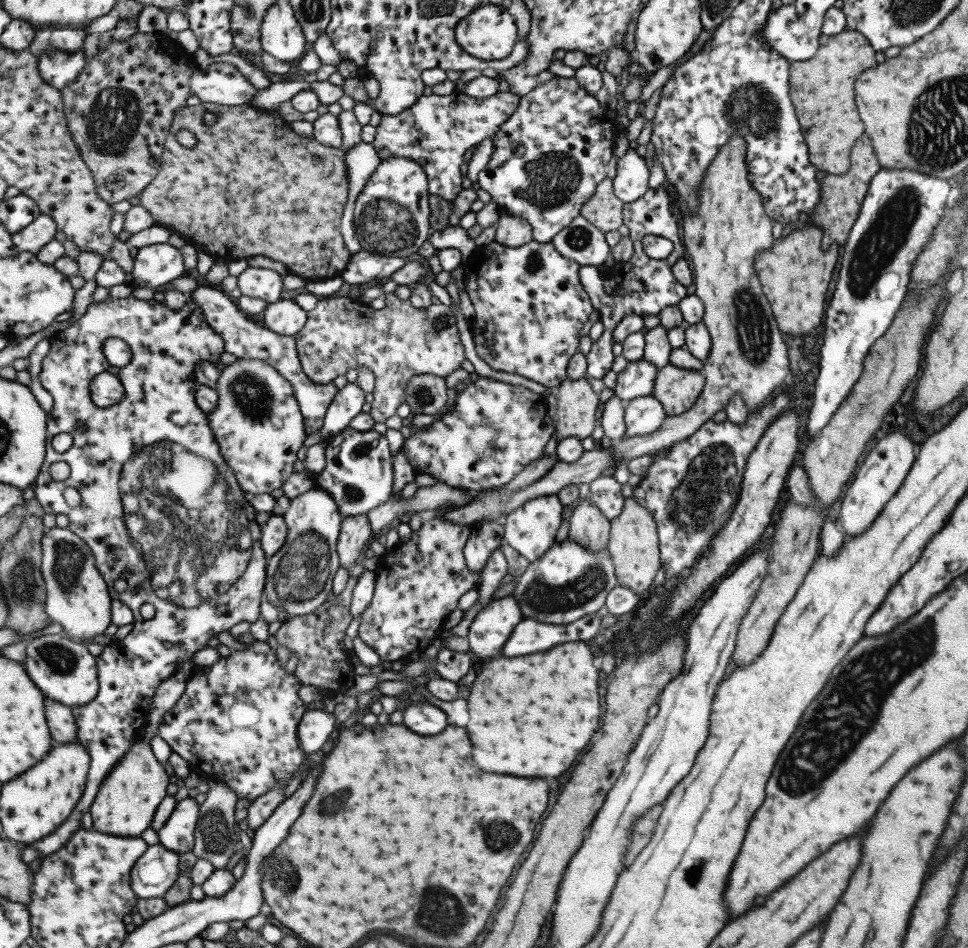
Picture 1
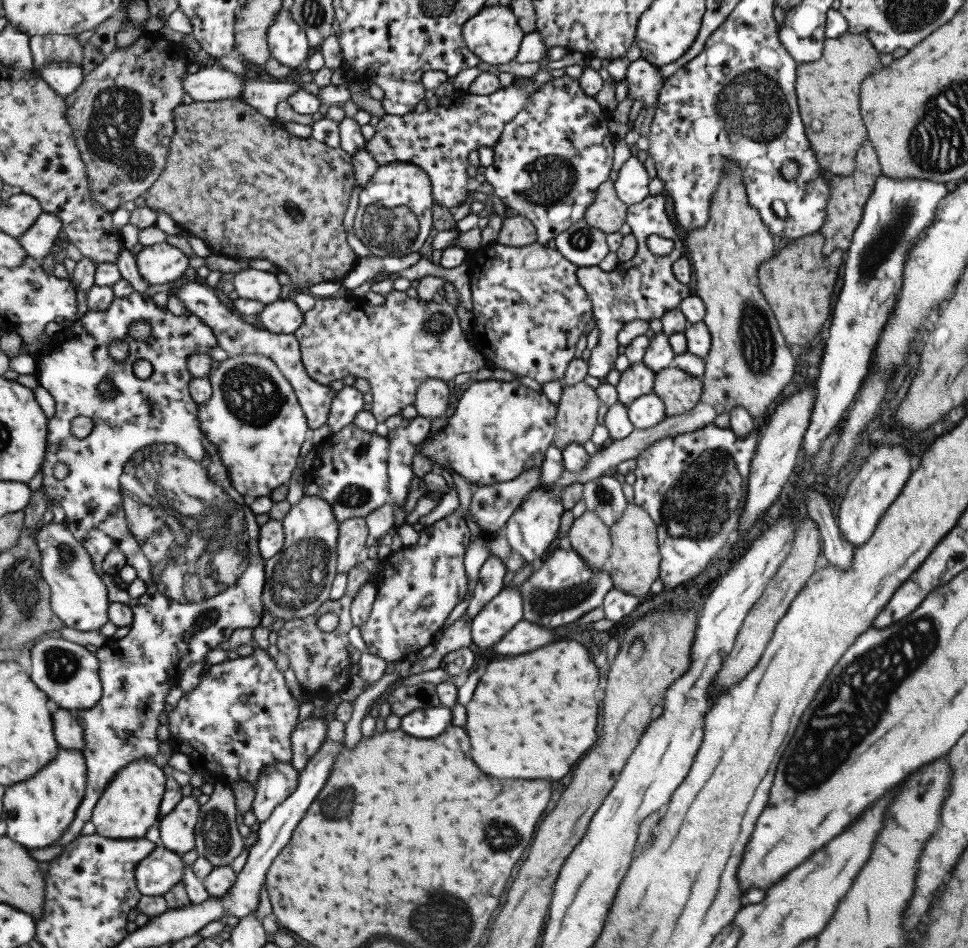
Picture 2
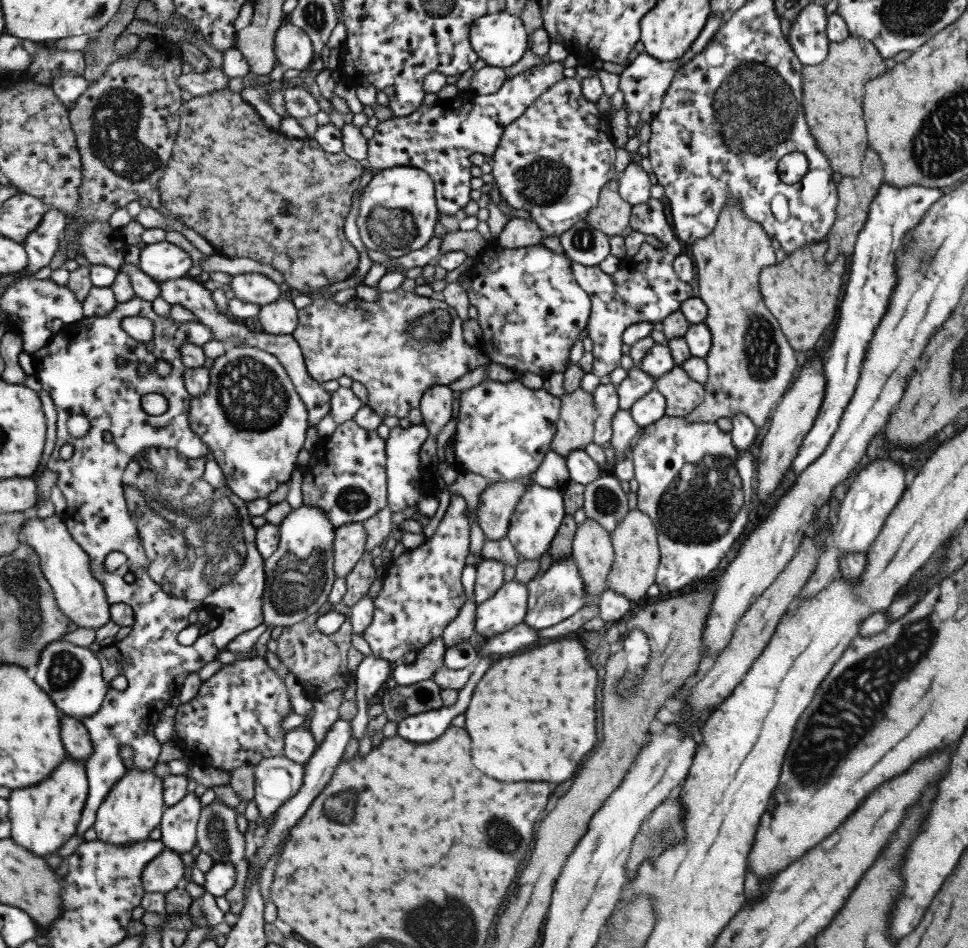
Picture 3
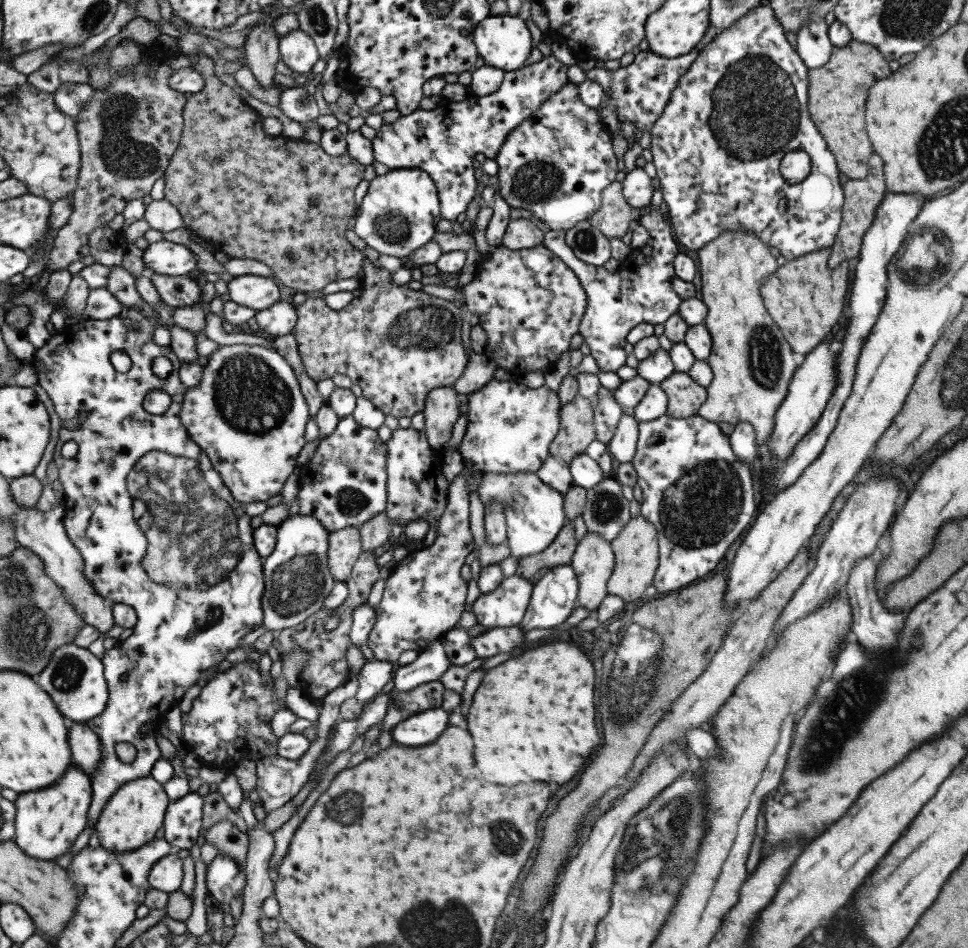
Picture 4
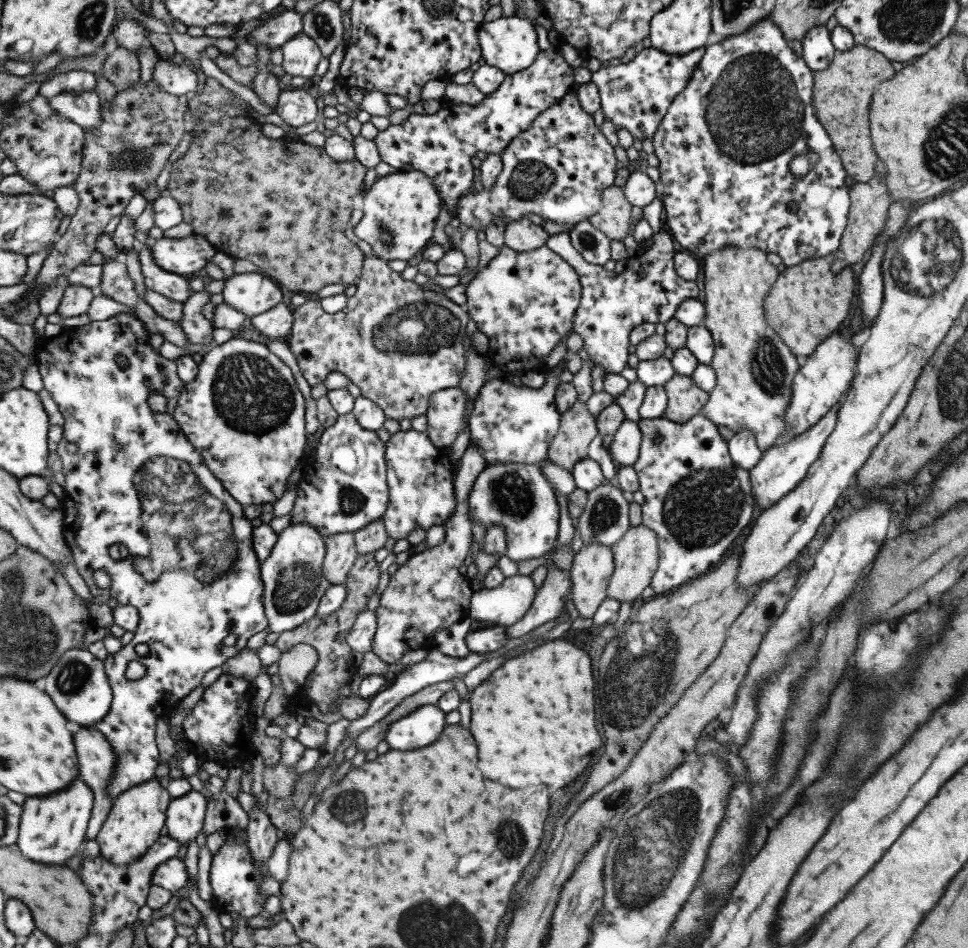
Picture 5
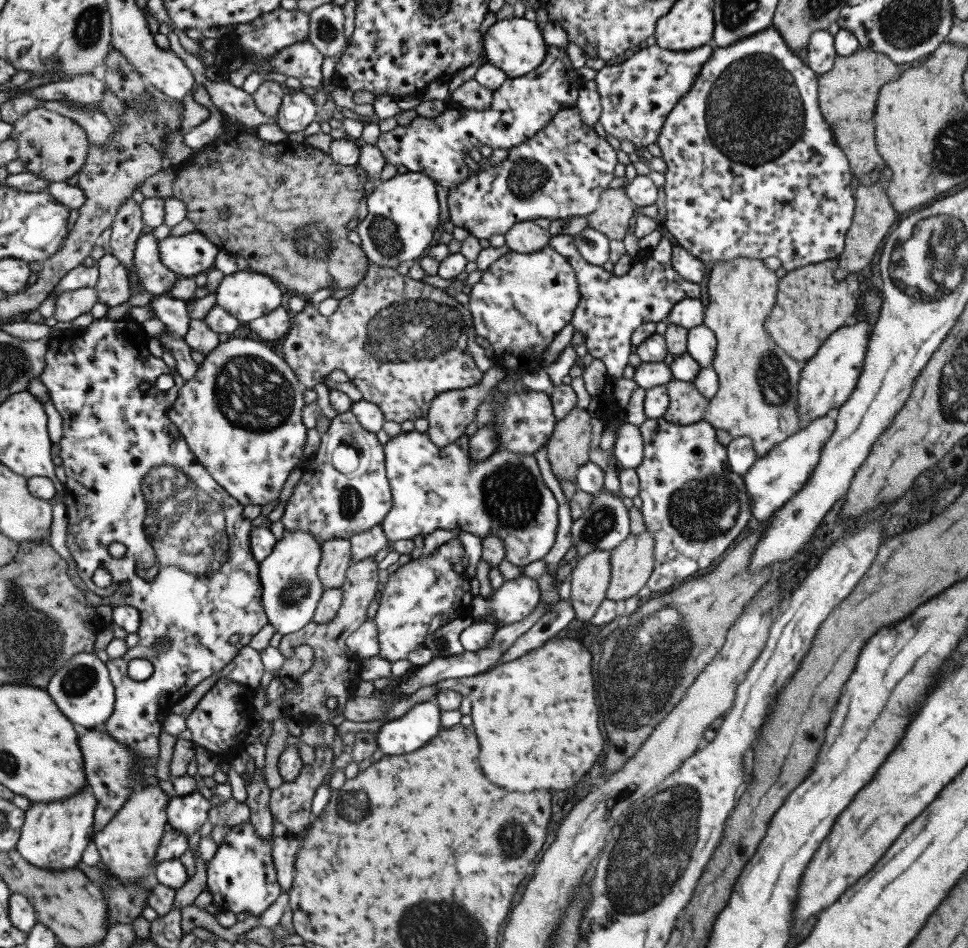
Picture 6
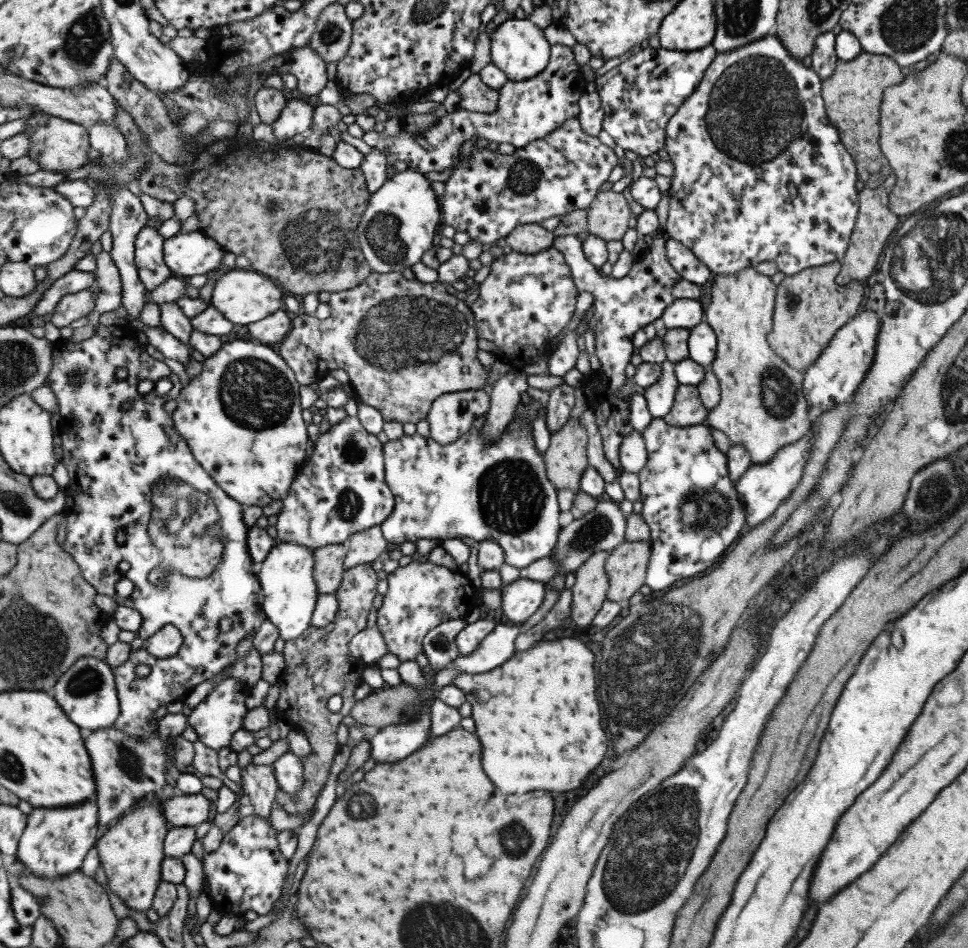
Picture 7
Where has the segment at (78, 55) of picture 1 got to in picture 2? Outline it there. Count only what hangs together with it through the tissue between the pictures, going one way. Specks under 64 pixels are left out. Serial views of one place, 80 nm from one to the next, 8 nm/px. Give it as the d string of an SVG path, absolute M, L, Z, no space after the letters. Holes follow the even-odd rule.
M50 62L39 71L42 77L61 95L72 95L83 84L84 68L79 63Z

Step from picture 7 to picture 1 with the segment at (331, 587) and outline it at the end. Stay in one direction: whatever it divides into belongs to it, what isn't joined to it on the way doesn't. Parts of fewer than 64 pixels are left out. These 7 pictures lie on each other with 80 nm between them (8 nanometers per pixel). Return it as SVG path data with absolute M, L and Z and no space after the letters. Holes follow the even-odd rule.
M368 515L344 517L338 541L340 566L351 569L353 564L363 557L364 550L374 537Z

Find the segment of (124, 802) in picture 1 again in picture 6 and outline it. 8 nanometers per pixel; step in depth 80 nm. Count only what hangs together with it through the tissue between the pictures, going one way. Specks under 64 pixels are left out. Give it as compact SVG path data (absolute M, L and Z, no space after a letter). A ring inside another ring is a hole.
M157 784L137 790L129 796L116 817L96 834L96 845L100 850L103 865L121 882L141 885L150 892L160 883L156 877L157 851L167 832L168 806L171 798Z

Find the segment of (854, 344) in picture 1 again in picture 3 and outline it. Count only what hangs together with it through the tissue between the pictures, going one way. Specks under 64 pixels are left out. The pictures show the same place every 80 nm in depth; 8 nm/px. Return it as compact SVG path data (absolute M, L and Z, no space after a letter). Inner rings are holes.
M885 182L879 185L877 194L868 206L866 221L857 233L851 264L847 270L847 284L837 306L837 324L829 344L829 358L822 360L822 375L825 392L811 428L805 433L797 454L790 464L788 477L792 481L805 470L824 450L838 427L844 408L855 391L865 351L873 331L881 317L895 287L894 263L904 246L906 234L925 216L927 209L942 195L943 190L909 185L895 188Z

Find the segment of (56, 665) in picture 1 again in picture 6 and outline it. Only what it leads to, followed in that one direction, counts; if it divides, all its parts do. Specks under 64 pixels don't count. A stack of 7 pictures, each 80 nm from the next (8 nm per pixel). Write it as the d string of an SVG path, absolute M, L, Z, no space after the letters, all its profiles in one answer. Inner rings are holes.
M82 652L71 657L46 686L53 700L72 721L87 729L102 728L115 710L115 685L109 678L109 670L95 653Z

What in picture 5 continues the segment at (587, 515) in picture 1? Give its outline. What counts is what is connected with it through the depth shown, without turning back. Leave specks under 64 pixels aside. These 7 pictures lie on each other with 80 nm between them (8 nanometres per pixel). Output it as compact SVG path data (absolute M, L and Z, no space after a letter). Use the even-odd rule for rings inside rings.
M590 542L583 545L572 557L568 574L571 579L570 598L581 618L592 618L600 602L606 598L606 584L612 575L614 564L610 547Z

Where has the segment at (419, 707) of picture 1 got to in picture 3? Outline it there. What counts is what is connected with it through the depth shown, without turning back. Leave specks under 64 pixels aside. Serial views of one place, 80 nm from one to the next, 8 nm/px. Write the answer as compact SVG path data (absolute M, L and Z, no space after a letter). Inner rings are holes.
M483 656L477 661L475 670L471 671L469 682L457 691L459 698L453 706L433 709L429 712L422 712L402 720L398 723L397 735L411 740L411 742L431 742L441 738L447 728L453 724L453 718L461 712L467 712L471 698L473 698L473 690L479 684L479 680L485 676L485 671L493 663L494 658Z

